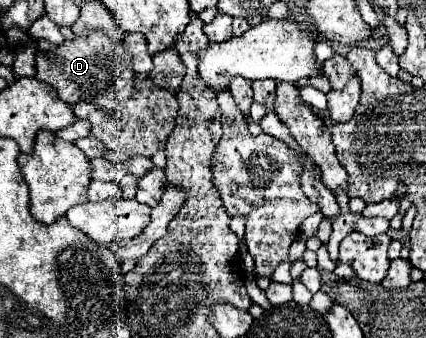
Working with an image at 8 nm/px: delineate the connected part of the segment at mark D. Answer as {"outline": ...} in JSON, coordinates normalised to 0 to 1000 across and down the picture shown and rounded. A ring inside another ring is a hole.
{"outline":[[[218,89],[218,101],[200,107],[176,107],[148,130],[124,130],[106,112],[87,118],[82,207],[87,237],[120,249],[138,272],[143,296],[167,314],[181,302],[214,302],[232,320],[270,325],[275,308],[293,302],[312,278],[317,260],[312,166],[298,154],[289,124],[261,118],[261,107],[237,89]]]}

